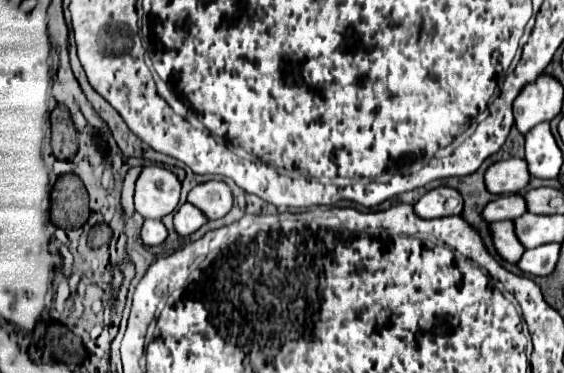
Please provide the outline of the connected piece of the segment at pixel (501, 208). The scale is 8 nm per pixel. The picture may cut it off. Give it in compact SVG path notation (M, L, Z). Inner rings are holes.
M508 194L508 196L500 196L498 200L492 200L484 208L484 218L488 222L514 220L514 218L522 216L526 210L528 208L526 208L526 200L522 194Z

